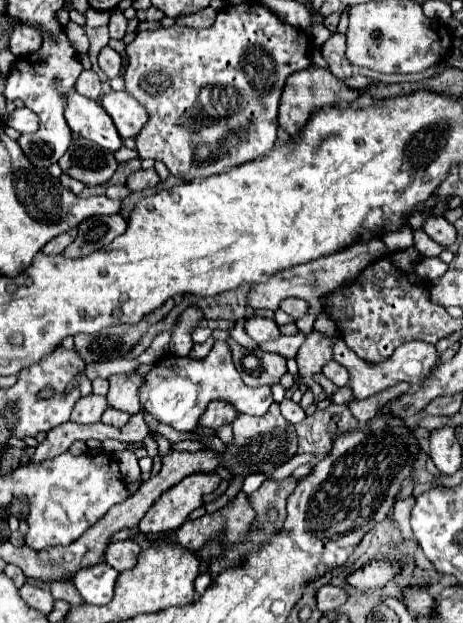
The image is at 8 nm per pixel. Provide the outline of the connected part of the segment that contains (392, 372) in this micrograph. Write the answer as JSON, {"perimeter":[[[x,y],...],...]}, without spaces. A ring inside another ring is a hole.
{"perimeter":[[[323,314],[315,320],[315,330],[321,334],[329,334],[329,338],[333,338],[333,360],[339,362],[341,366],[347,368],[349,372],[349,388],[353,390],[353,398],[355,400],[365,400],[369,396],[375,396],[399,382],[409,382],[411,386],[417,386],[423,378],[427,378],[427,374],[433,370],[433,366],[437,364],[437,354],[435,354],[435,346],[427,344],[427,342],[407,342],[401,344],[385,362],[379,364],[369,364],[361,358],[357,358],[357,354],[353,354],[353,350],[347,348],[347,344],[335,334],[335,326],[329,318],[325,318]]]}

